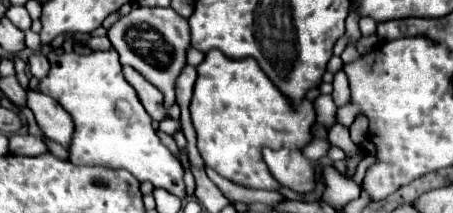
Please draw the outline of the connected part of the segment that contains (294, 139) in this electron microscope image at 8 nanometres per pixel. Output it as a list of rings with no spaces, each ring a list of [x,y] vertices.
[[[210,49],[204,57],[204,61],[196,67],[198,79],[194,85],[194,97],[190,103],[190,115],[192,123],[198,135],[198,151],[206,163],[206,167],[212,167],[222,177],[252,189],[278,189],[280,185],[270,175],[268,167],[262,161],[262,149],[268,145],[272,149],[290,147],[290,149],[302,149],[312,139],[312,125],[314,125],[314,107],[310,101],[302,101],[302,105],[292,107],[292,103],[272,85],[272,81],[266,77],[266,73],[260,69],[260,65],[254,59],[230,59],[220,49]]]

